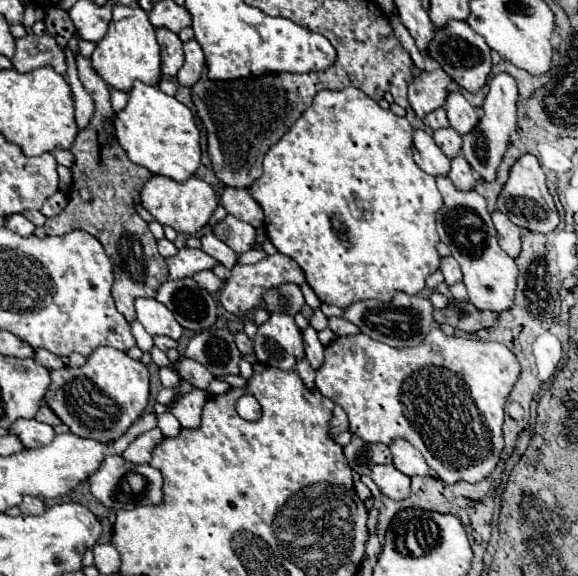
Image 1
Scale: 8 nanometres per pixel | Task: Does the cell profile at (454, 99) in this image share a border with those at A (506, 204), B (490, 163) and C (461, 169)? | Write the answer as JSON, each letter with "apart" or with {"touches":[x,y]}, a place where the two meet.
{"A":"apart","B":{"touches":[475,124]},"C":"apart"}

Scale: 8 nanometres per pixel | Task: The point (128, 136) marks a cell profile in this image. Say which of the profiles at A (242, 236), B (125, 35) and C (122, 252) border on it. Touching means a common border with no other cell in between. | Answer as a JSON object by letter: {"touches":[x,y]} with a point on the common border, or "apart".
{"A":"apart","B":{"touches":[142,82]},"C":{"touches":[132,161]}}

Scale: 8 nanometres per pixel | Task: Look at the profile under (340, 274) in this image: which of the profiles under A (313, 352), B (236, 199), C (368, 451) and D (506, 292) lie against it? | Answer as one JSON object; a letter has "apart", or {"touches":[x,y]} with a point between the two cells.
{"A":"apart","B":{"touches":[258,204]},"C":"apart","D":{"touches":[438,209]}}

